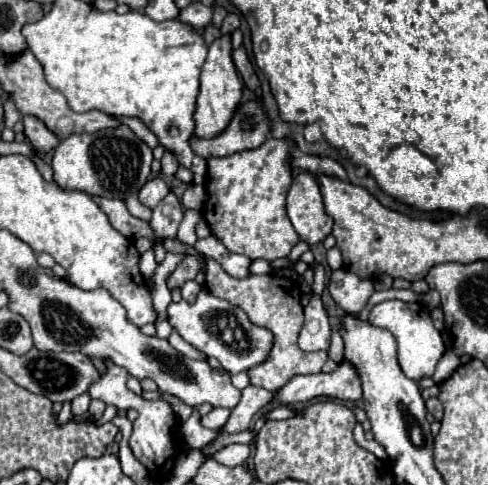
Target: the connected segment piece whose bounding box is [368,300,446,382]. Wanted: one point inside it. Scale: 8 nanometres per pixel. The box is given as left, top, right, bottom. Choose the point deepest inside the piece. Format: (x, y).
(420, 346)

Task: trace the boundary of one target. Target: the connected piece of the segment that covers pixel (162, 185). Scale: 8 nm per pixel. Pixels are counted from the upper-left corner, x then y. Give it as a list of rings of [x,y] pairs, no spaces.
[[[152,178],[142,186],[142,190],[138,192],[138,198],[146,208],[154,208],[168,192],[170,192],[170,188],[166,186],[166,182],[162,178]]]

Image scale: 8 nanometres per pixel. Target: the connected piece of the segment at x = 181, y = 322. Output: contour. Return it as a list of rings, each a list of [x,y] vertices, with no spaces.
[[[200,290],[194,302],[180,300],[170,302],[168,322],[172,328],[206,358],[216,358],[226,372],[244,372],[268,356],[268,346],[272,346],[272,334],[260,326],[252,326],[242,308],[232,306],[228,300],[212,296],[208,290]]]

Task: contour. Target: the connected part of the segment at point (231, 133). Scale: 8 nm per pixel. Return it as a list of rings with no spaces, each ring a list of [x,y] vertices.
[[[256,102],[240,104],[234,120],[230,122],[228,130],[214,138],[190,138],[192,150],[202,158],[214,158],[214,156],[232,156],[242,150],[252,150],[264,144],[266,136],[270,132],[270,122],[264,118],[264,110]]]

